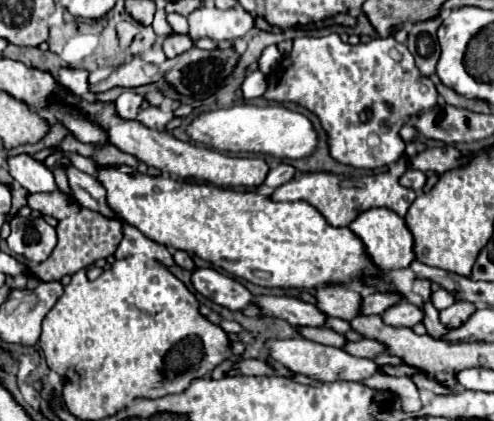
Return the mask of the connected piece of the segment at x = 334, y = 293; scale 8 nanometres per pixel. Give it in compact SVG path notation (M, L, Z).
M325 285L319 287L317 293L317 309L325 315L339 317L345 321L351 321L359 315L359 301L361 295L353 289L347 289L343 285Z

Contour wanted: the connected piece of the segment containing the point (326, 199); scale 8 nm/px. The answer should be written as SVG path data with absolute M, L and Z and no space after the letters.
M403 155L395 165L389 167L387 173L379 175L365 175L357 179L347 179L343 175L333 175L333 173L307 173L297 179L291 179L289 183L277 187L271 195L273 201L307 201L313 205L331 227L347 227L359 213L373 209L373 207L387 207L395 211L397 215L405 217L407 209L415 201L415 193L407 187L399 185L399 177L407 171L409 157Z

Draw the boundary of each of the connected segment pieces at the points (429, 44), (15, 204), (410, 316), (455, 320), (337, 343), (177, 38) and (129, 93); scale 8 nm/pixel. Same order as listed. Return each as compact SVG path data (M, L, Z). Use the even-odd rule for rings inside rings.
M441 19L435 21L423 21L419 25L411 27L407 47L415 57L415 63L419 71L425 77L431 77L435 73L435 65L439 61L439 41L437 41L437 29L441 25Z
M17 187L17 189L11 190L12 192L12 207L10 212L7 214L5 221L10 221L23 205L25 205L25 197L27 197L27 191L23 187Z
M395 303L391 305L383 315L381 315L383 323L393 325L393 327L413 327L415 323L419 323L423 319L423 311L419 307L415 307L413 303Z
M461 301L461 303L453 303L451 307L439 311L439 319L441 319L443 325L447 325L447 327L451 327L451 329L457 329L457 327L461 327L461 325L467 321L467 317L469 317L473 311L475 311L475 307L473 307L471 303Z
M295 327L295 331L303 337L307 337L309 341L321 343L321 345L331 345L331 347L343 347L345 339L341 333L335 333L331 329L325 327Z
M173 33L173 35L167 35L163 39L163 51L167 57L175 57L175 55L187 51L187 49L191 49L191 45L193 45L193 41L187 35Z
M127 89L119 99L115 101L115 115L129 121L137 117L137 111L141 107L141 95L137 95L133 89Z

